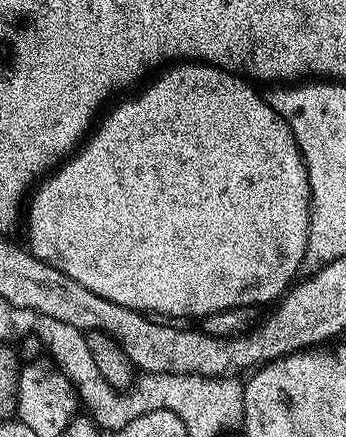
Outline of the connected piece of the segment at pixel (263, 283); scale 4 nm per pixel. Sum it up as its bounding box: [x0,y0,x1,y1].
[25,62,310,318]

